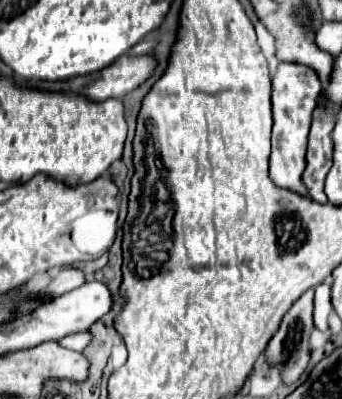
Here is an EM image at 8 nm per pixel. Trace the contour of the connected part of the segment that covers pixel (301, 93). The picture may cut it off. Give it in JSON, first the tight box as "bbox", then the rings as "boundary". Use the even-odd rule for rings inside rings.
{"bbox":[270,63,322,197],"boundary":[[[280,63],[274,75],[274,93],[272,93],[272,155],[270,155],[270,179],[276,187],[288,189],[308,197],[308,191],[302,183],[302,173],[306,167],[306,143],[312,121],[312,111],[316,99],[322,91],[322,83],[314,69],[300,63]]]}

